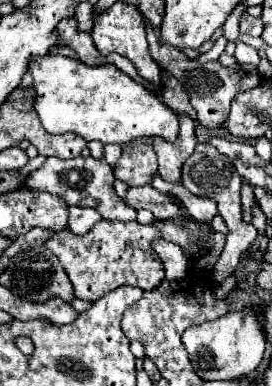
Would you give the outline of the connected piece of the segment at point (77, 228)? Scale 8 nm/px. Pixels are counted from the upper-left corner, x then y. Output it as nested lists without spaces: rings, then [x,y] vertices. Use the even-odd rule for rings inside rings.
[[[69,208],[69,228],[73,234],[87,234],[101,220],[93,208]]]

